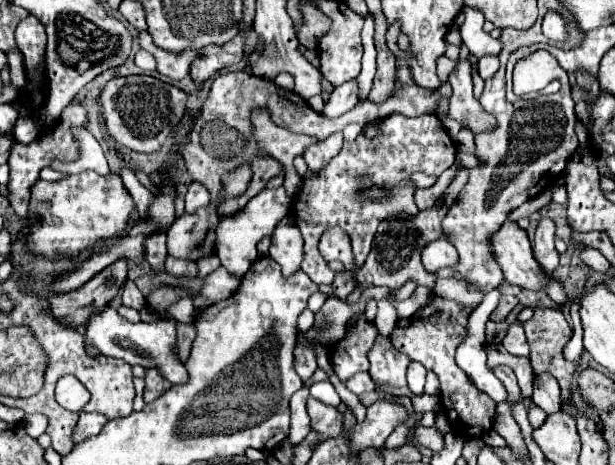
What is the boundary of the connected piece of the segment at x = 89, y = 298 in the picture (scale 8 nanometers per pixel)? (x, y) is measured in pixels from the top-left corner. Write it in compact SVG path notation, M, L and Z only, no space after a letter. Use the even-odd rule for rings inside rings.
M123 259L111 263L89 279L83 287L51 295L51 313L63 325L85 325L91 311L103 309L123 287L127 279L127 263ZM85 313L85 315L83 315Z

